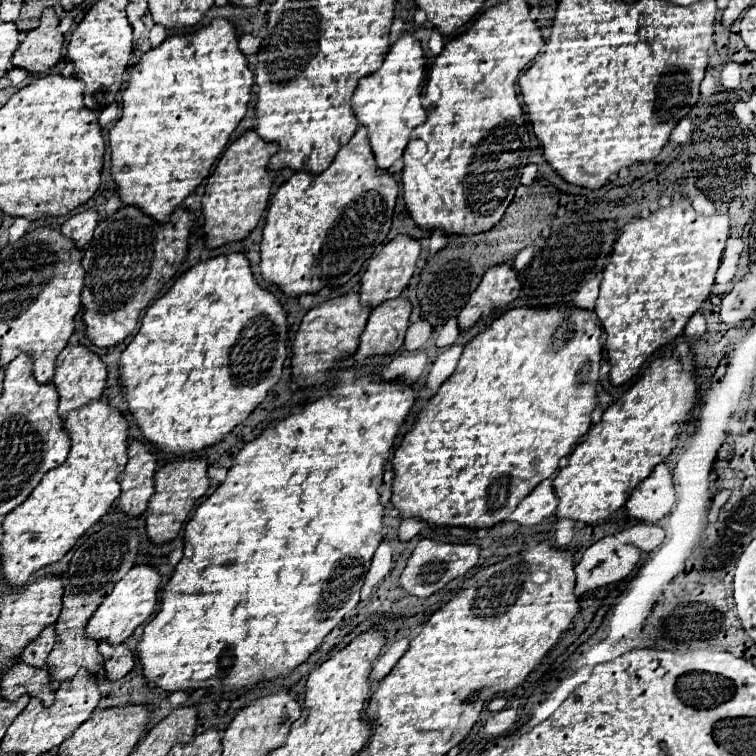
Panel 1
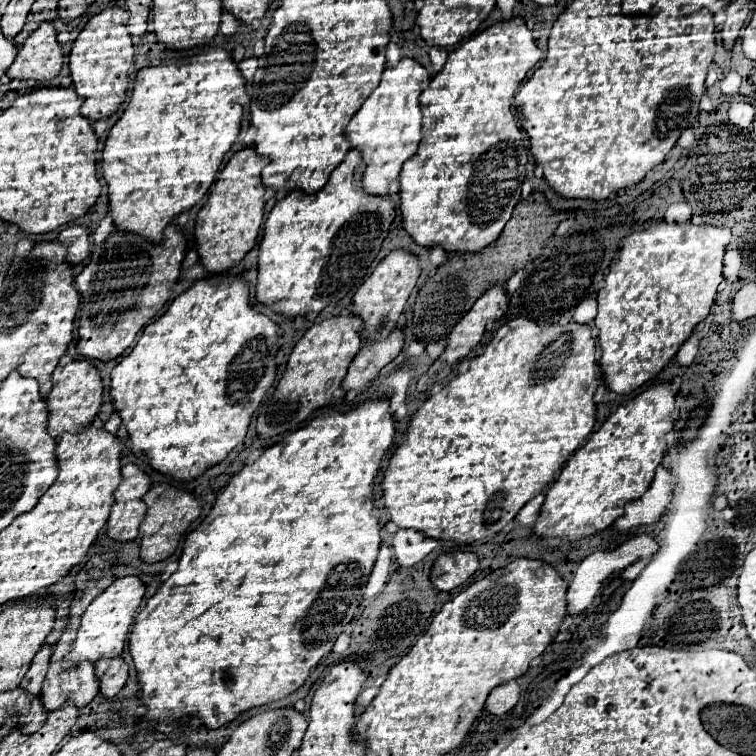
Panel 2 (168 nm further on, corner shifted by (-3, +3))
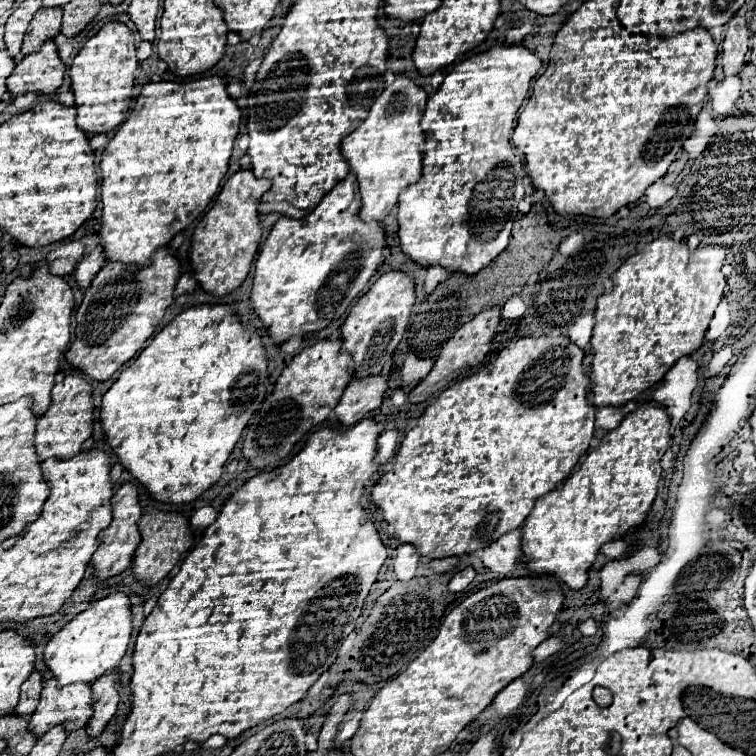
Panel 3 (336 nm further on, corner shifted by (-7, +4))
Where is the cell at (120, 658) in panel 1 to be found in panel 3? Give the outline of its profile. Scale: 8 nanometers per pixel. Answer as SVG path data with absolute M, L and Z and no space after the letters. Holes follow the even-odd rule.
M109 672L97 680L91 690L93 690L93 716L87 724L87 734L89 736L99 736L113 714L117 712L119 704L119 694L117 694L117 674Z

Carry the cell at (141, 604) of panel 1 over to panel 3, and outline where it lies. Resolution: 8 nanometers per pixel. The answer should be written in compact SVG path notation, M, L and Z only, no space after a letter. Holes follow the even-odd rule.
M123 592L109 594L103 600L93 602L85 612L77 614L57 634L53 634L43 650L43 662L57 680L57 688L75 682L93 684L103 674L117 668L127 652L131 636L131 608L129 598Z

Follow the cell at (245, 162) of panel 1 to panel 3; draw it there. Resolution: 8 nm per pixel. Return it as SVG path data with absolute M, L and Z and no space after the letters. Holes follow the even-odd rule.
M239 170L233 174L215 198L215 204L207 210L197 224L193 242L189 248L189 262L201 288L215 296L227 296L243 284L247 278L257 248L261 244L259 224L259 200L271 188L269 180L257 180L251 170Z

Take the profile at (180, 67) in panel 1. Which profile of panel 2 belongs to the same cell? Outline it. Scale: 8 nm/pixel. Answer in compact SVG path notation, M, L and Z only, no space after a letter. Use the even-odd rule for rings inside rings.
M207 45L195 55L165 59L161 65L143 67L137 73L131 101L111 127L103 149L103 177L109 185L109 211L117 229L141 233L149 237L149 241L159 243L171 219L191 209L207 193L217 179L223 155L239 135L243 107L237 101L245 93L245 77L237 61L221 47Z

